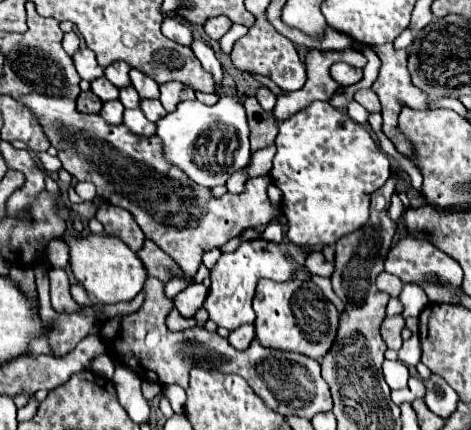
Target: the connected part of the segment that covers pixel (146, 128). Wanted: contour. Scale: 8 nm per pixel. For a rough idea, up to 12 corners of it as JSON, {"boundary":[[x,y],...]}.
{"boundary":[[141,109],[125,111],[123,123],[137,135],[155,135]]}

